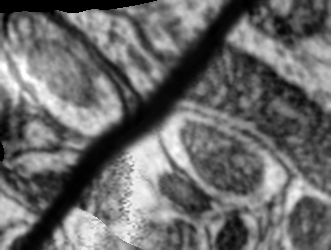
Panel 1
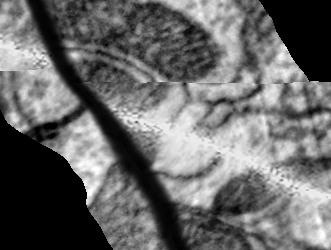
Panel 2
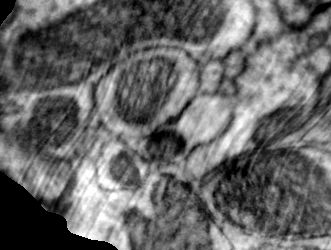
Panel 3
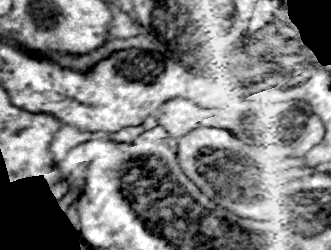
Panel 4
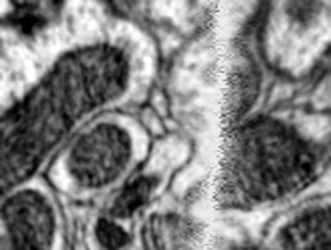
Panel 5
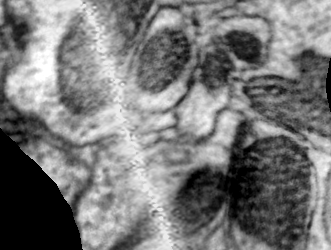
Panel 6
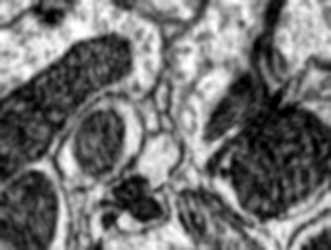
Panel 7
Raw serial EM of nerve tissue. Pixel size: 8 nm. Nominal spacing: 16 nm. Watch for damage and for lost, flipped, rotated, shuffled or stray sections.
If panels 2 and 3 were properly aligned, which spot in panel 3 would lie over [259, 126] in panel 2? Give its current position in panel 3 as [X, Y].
[282, 55]

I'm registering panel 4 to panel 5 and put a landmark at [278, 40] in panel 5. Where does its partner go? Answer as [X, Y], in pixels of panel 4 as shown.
[76, 35]

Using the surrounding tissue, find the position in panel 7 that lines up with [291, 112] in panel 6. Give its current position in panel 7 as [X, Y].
[223, 226]

